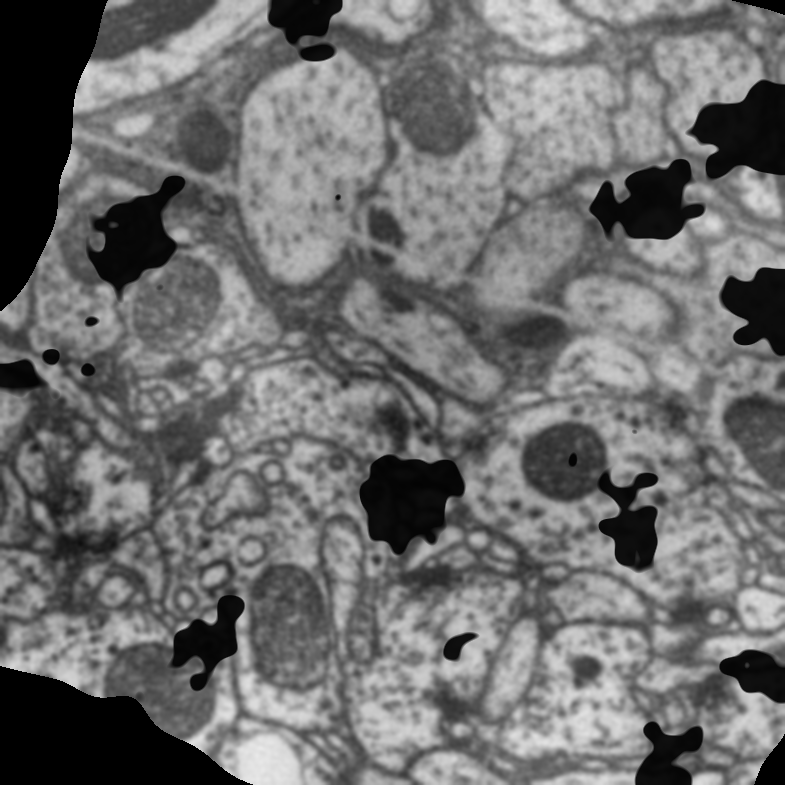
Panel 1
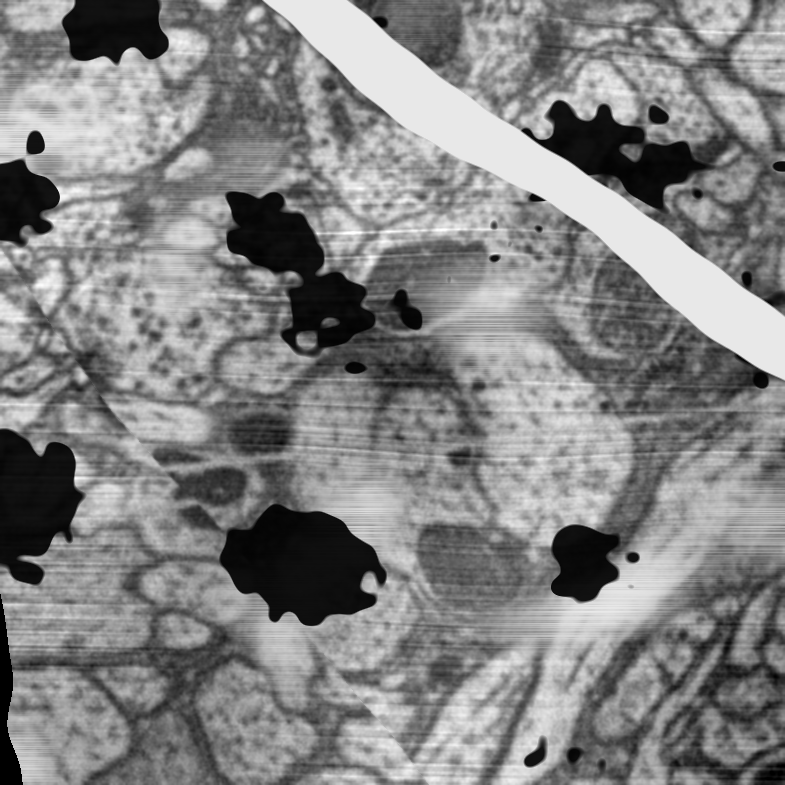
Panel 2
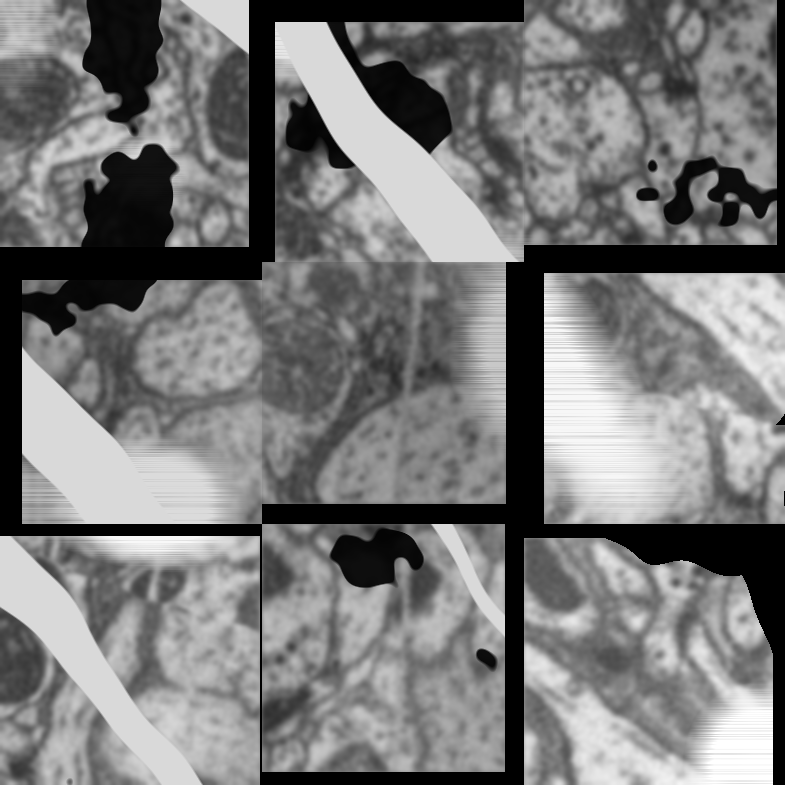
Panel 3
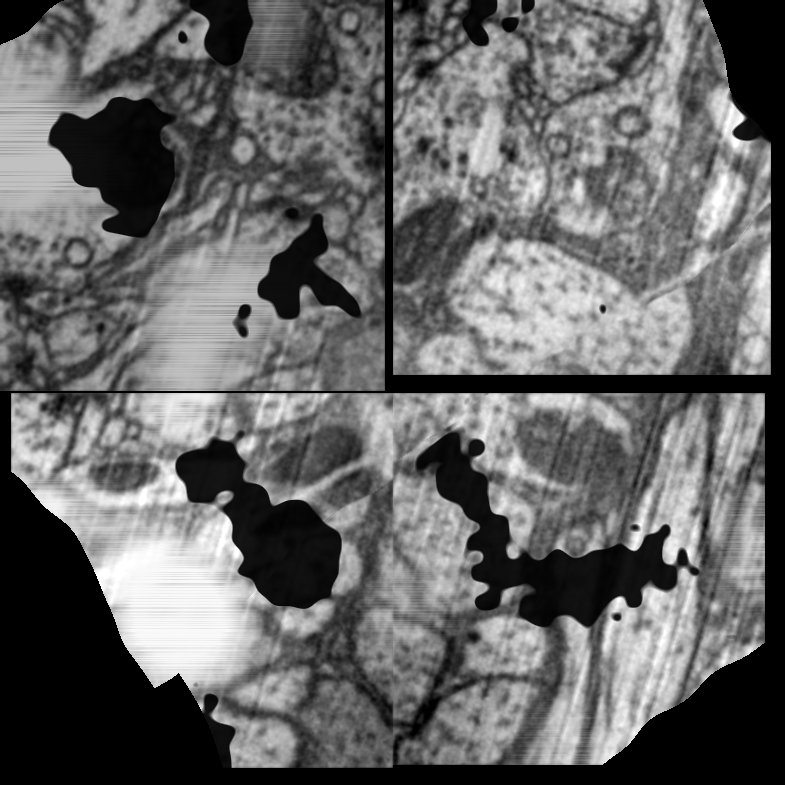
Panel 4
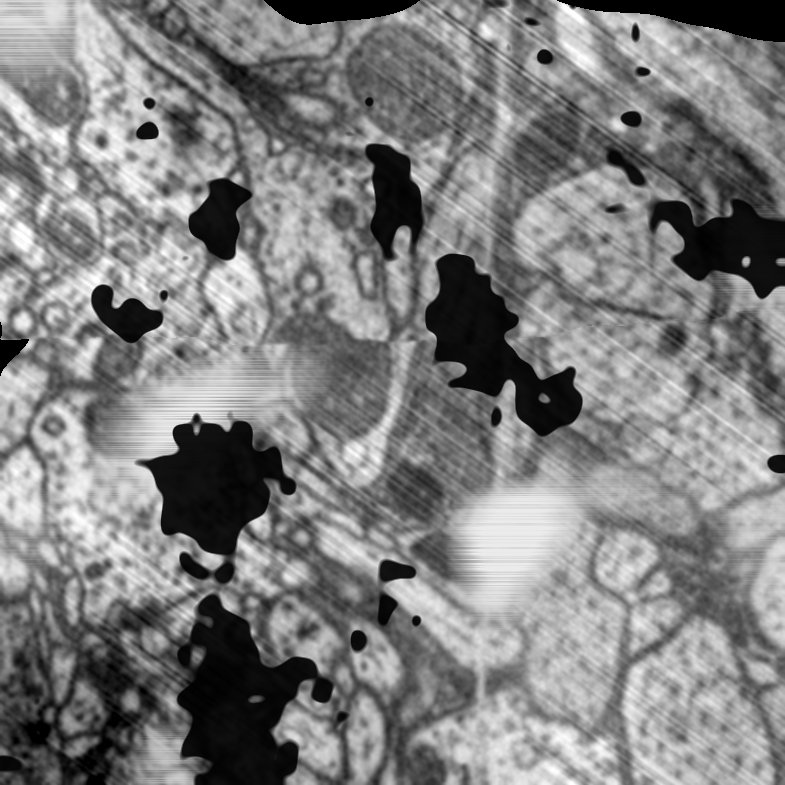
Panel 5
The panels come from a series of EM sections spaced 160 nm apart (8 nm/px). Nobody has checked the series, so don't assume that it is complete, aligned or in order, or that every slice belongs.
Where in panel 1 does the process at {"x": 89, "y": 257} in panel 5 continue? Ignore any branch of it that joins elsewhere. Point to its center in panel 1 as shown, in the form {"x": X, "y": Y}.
{"x": 141, "y": 552}

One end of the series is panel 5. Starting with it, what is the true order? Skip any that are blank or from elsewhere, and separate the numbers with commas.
5, 1, 3, 2, 4

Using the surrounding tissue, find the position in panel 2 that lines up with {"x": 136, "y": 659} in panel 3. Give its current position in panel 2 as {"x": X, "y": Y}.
{"x": 400, "y": 390}

